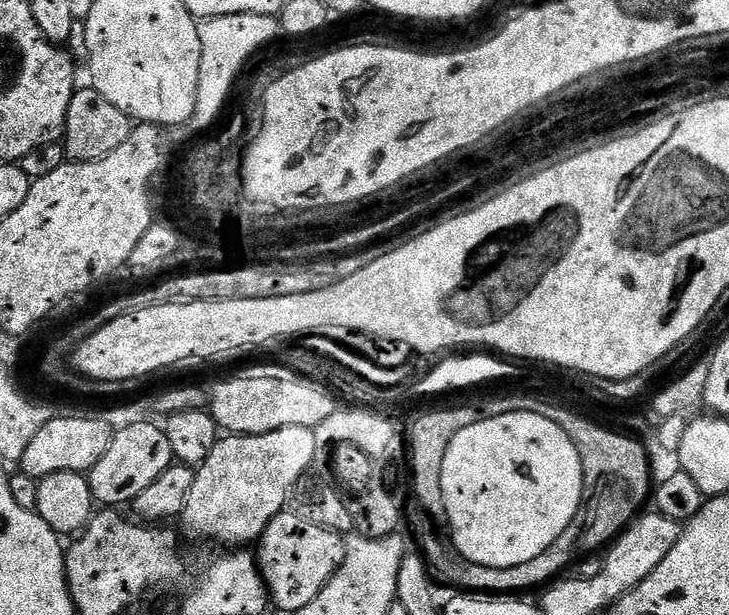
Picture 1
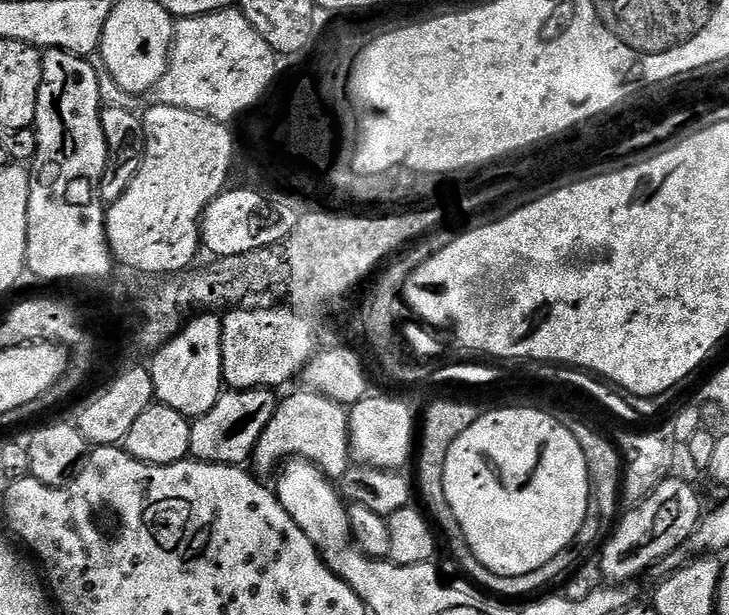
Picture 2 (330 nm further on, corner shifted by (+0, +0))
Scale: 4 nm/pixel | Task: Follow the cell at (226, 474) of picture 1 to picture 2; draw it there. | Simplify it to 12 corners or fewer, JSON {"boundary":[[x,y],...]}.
{"boundary":[[321,392],[281,399],[254,464],[299,458],[339,481],[349,409]]}

